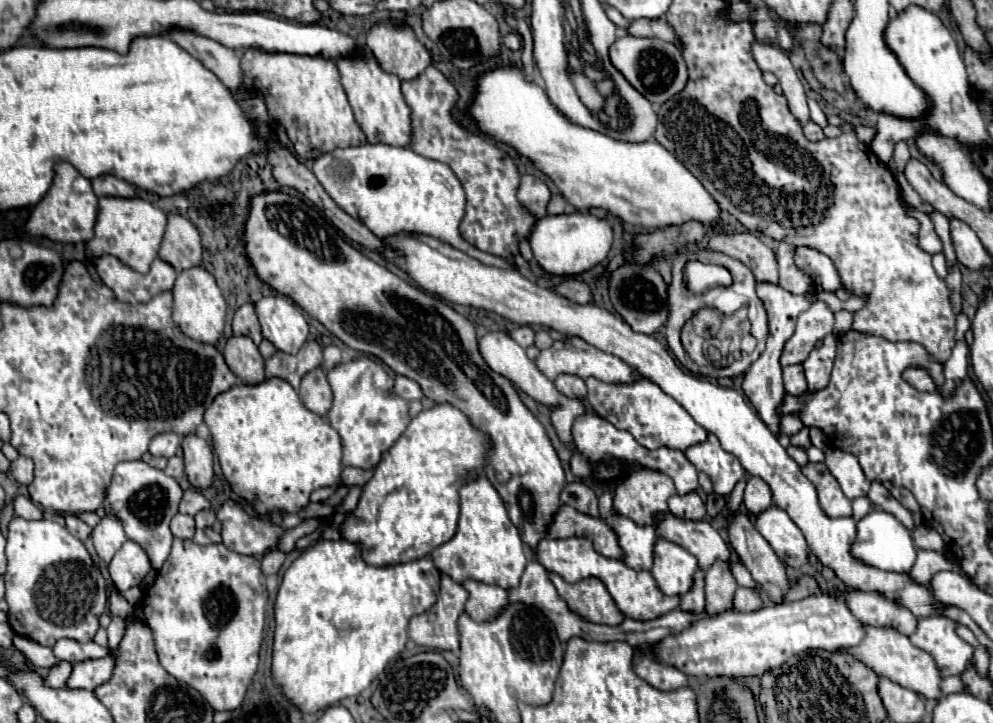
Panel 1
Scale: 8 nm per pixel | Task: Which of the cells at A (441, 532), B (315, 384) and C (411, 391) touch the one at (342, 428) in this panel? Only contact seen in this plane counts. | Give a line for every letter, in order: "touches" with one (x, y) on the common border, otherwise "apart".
A: touches (393, 444)
B: touches (331, 393)
C: touches (397, 392)

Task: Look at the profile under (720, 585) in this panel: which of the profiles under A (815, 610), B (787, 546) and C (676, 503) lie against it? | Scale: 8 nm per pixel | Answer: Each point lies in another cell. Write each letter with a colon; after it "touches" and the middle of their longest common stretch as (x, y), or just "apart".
A: touches (720, 613)
B: apart
C: apart

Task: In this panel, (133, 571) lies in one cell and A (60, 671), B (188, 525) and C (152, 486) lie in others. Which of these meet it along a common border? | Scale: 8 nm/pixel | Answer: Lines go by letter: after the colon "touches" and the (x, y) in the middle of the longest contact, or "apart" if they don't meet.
A: apart
B: apart
C: touches (143, 551)

